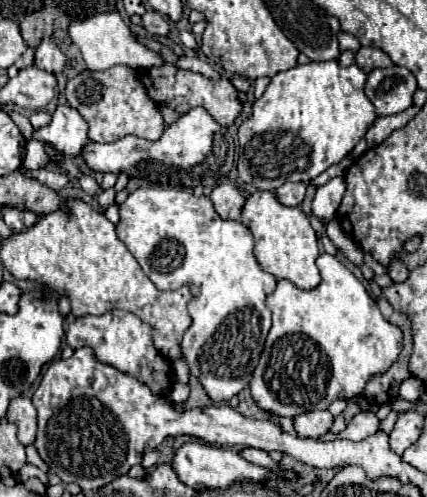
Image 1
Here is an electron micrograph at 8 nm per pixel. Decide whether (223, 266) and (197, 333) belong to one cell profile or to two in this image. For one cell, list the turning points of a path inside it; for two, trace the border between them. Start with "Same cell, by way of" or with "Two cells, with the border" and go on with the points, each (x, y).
Same cell, by way of (229, 274)

